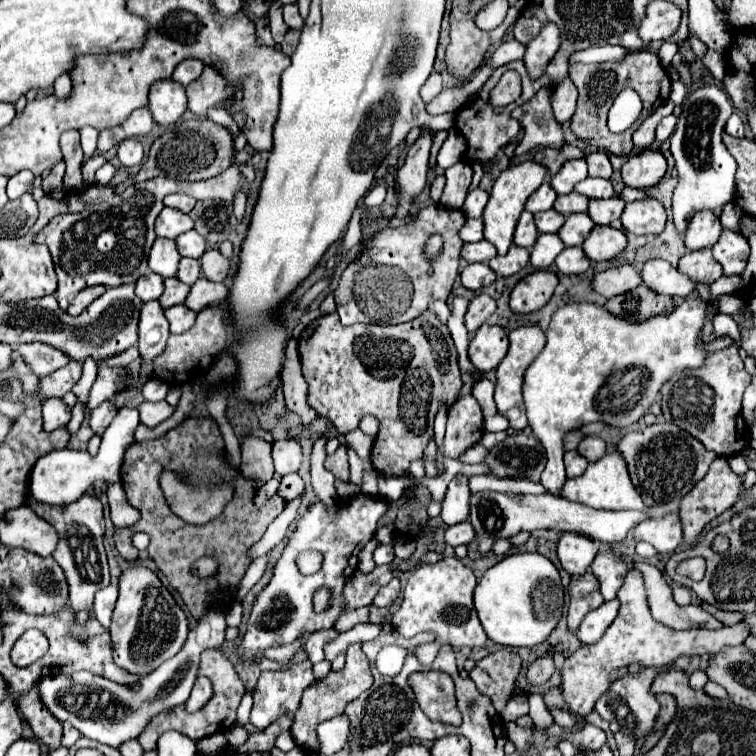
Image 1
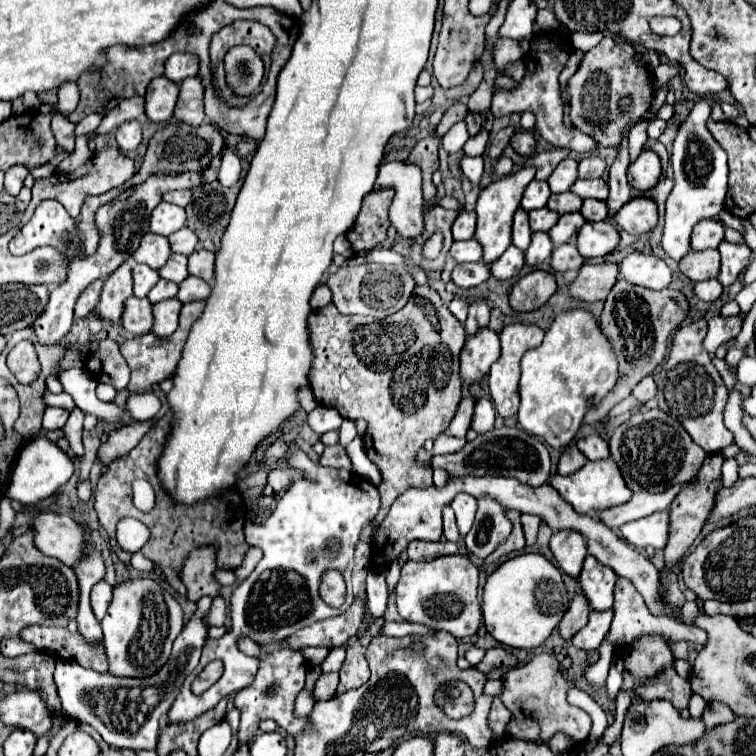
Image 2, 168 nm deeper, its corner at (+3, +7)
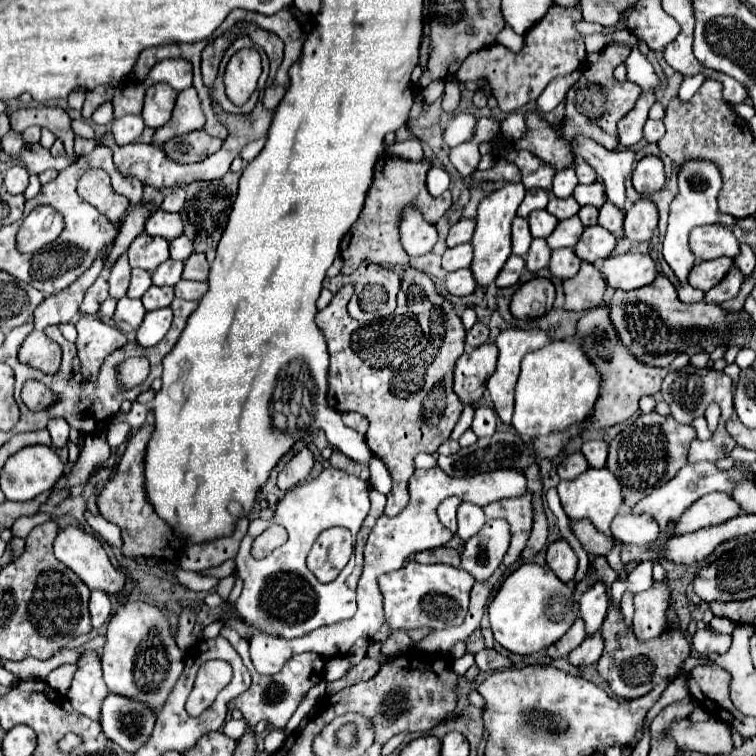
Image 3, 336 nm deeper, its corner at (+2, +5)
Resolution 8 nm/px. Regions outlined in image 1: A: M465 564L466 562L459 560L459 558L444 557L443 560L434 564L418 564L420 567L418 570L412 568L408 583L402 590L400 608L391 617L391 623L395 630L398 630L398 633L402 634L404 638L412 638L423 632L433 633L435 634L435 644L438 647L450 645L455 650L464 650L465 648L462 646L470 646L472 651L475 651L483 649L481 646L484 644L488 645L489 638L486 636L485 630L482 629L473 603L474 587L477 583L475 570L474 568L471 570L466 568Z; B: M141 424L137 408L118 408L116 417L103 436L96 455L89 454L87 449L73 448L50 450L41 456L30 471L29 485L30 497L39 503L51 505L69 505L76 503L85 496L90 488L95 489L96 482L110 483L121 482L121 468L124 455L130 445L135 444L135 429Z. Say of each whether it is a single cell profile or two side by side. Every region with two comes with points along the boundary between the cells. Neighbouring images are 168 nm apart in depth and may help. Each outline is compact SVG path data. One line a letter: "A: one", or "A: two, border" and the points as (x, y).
A: one
B: one

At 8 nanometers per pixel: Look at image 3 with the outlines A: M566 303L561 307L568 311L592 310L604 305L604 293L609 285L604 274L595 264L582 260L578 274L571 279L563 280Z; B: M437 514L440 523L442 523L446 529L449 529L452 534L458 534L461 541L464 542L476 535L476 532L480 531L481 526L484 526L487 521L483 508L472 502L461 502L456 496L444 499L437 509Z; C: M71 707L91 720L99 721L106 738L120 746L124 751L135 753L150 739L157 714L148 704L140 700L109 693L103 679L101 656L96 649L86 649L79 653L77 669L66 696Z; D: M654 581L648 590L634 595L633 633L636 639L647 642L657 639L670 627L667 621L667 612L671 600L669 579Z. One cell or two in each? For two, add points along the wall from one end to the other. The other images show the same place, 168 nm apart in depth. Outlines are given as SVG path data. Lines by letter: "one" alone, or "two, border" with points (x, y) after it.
A: one
B: two, border (460, 501), (456, 509), (457, 533)
C: two, border (109, 693), (101, 701), (99, 720)
D: one

